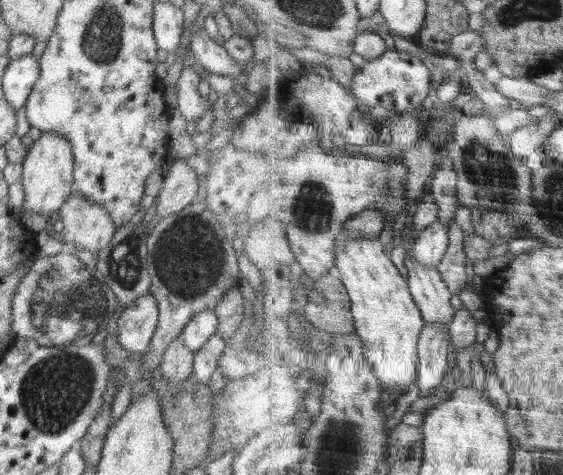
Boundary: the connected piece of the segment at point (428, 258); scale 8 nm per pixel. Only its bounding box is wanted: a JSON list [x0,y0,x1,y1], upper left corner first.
[413,221,451,268]

